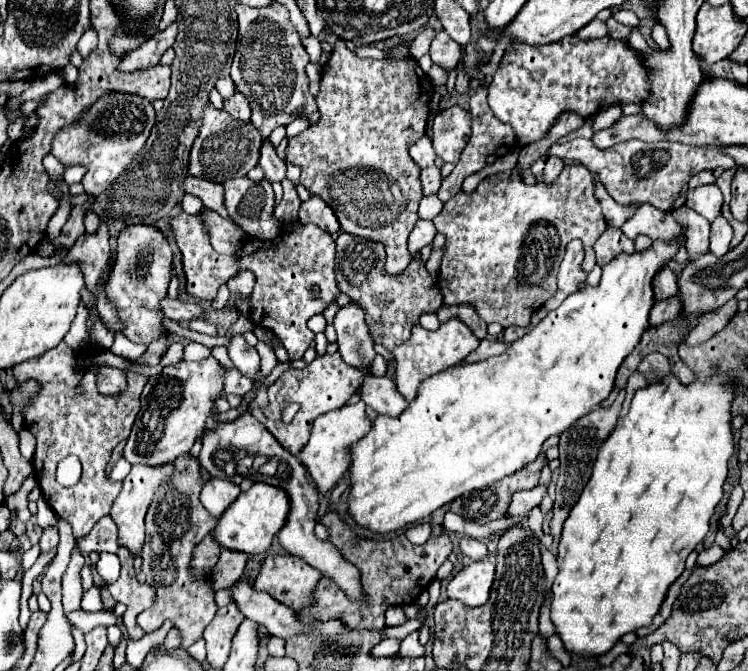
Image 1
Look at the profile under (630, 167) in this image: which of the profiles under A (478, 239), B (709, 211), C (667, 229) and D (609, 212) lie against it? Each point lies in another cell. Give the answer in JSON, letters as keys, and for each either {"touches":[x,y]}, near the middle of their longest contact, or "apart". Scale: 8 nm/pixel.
{"A":{"touches":[583,166]},"B":{"touches":[685,196]},"C":{"touches":[654,207]},"D":{"touches":[608,191]}}

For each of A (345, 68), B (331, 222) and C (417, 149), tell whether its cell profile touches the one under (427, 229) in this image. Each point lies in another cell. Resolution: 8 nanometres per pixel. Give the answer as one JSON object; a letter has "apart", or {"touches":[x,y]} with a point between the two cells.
{"A":{"touches":[408,238]},"B":"apart","C":"apart"}

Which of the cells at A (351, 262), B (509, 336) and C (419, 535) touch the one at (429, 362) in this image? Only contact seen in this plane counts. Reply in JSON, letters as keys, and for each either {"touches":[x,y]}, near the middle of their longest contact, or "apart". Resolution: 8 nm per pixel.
{"A":{"touches":[402,342]},"B":"apart","C":"apart"}

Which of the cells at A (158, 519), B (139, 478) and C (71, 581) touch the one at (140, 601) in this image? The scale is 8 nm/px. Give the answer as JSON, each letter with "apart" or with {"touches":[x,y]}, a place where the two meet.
{"A":{"touches":[138,624]},"B":{"touches":[128,550]},"C":"apart"}

